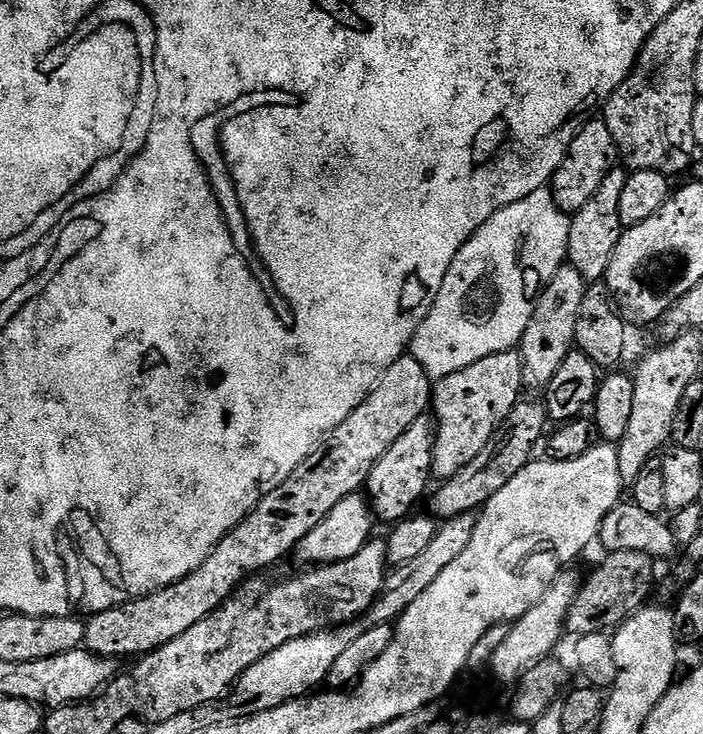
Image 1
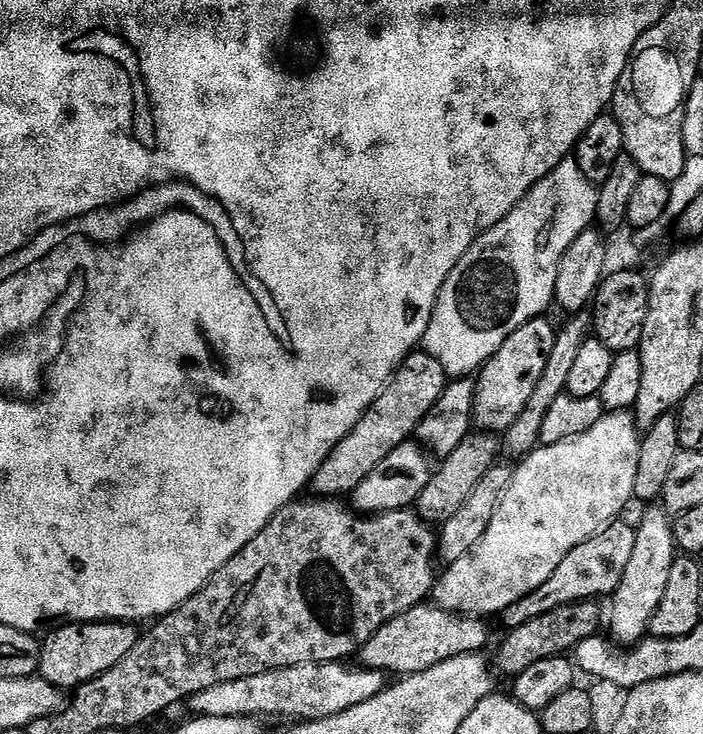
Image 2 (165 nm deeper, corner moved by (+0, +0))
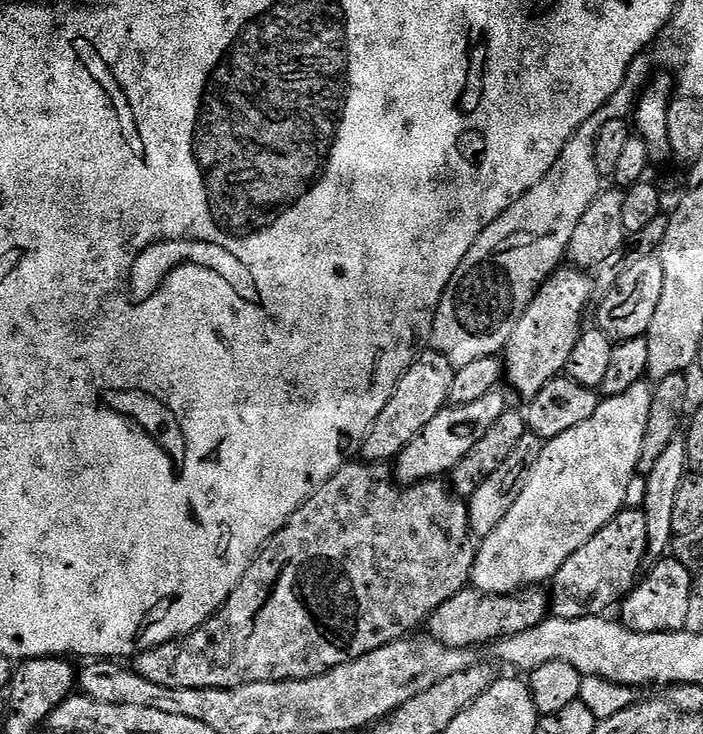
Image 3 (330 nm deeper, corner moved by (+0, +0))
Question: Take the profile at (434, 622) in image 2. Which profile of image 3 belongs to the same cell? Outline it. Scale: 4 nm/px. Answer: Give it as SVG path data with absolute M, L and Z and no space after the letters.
M471 586L463 588L450 602L442 602L438 610L426 621L427 635L442 642L447 648L481 649L482 644L491 646L496 641L522 634L522 630L530 630L541 624L550 616L550 596L543 587L522 588L510 594L486 594Z

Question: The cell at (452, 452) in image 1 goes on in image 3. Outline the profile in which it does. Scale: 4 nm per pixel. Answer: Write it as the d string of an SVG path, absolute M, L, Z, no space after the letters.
M575 266L557 268L540 285L502 353L506 384L521 396L521 401L533 400L546 382L567 369L574 342L578 342L582 331L580 315L591 300L594 300L593 277Z

